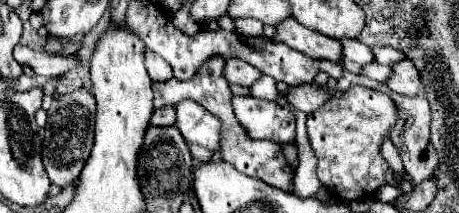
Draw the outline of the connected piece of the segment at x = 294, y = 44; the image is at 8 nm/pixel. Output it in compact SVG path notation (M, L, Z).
M294 18L282 20L274 26L274 42L282 42L294 50L300 50L312 58L326 58L332 62L340 60L340 42L332 40L320 32L312 32Z

